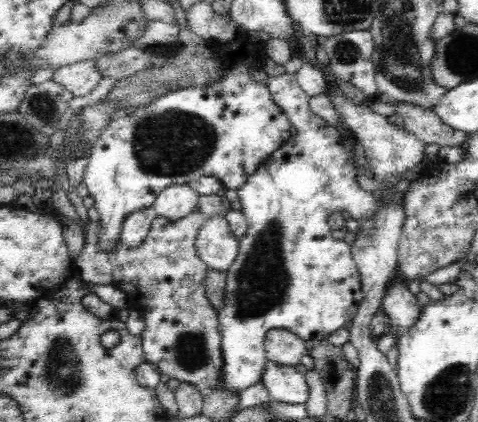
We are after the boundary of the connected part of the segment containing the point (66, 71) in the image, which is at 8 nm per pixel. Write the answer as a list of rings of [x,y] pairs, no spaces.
[[[88,60],[56,68],[49,79],[75,97],[87,96],[102,78],[101,73],[95,68],[95,61]]]

